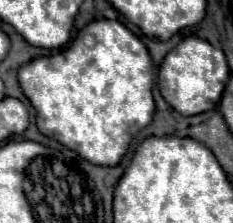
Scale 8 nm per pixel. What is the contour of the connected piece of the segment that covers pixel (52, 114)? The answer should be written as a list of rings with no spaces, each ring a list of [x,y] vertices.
[[[96,19],[78,31],[70,49],[36,57],[22,65],[18,71],[18,81],[24,95],[36,109],[36,123],[44,135],[76,151],[90,163],[112,167],[118,165],[118,161],[126,153],[130,139],[152,121],[152,69],[154,65],[146,45],[132,31],[128,31],[120,21]]]

